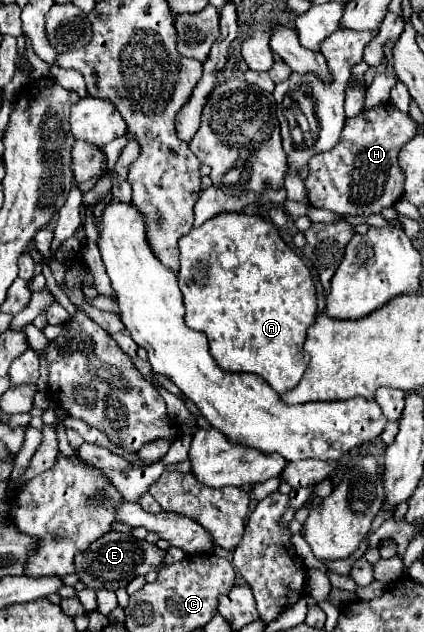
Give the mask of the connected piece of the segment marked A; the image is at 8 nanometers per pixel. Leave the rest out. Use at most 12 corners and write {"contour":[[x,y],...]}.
{"contour":[[258,215],[180,239],[186,325],[280,395],[306,371],[308,267]]}

